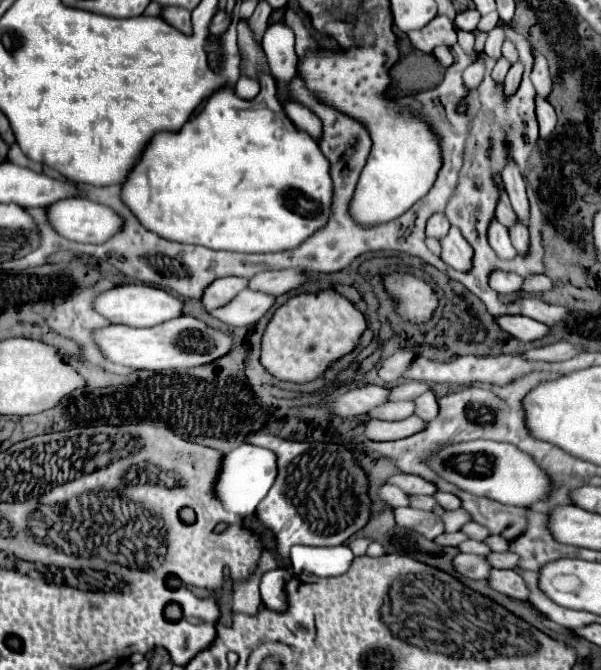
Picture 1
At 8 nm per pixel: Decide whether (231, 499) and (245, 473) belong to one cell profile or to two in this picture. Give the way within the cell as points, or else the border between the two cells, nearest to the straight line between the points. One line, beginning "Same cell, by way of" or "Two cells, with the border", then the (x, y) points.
Same cell, by way of (240, 486)

